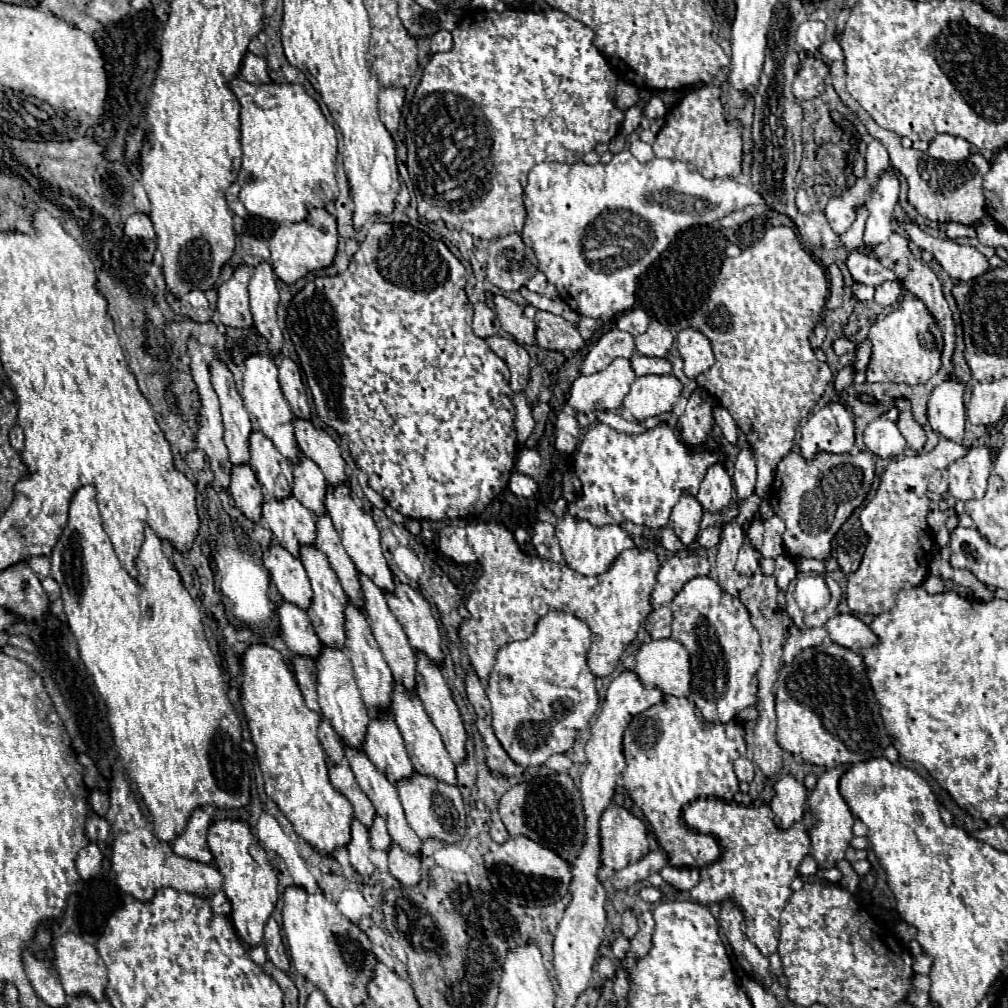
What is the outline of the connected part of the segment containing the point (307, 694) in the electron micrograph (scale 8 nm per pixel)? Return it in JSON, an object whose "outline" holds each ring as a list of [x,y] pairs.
{"outline":[[[295,656],[293,658],[293,670],[295,670],[295,678],[299,682],[299,688],[301,688],[301,694],[305,698],[305,704],[309,710],[313,712],[321,712],[319,704],[317,704],[317,680],[315,680],[315,662],[311,658],[305,658],[305,656]]]}

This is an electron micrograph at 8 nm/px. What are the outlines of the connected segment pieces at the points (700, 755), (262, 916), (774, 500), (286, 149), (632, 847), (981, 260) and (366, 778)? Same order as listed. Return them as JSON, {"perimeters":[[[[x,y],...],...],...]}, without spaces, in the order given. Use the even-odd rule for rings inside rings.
{"perimeters":[[[[665,696],[661,704],[651,706],[629,722],[623,734],[623,754],[627,760],[623,786],[643,810],[669,864],[677,868],[703,868],[713,864],[721,854],[717,840],[707,840],[705,834],[687,828],[681,818],[683,806],[703,796],[733,800],[735,792],[739,792],[733,760],[745,754],[743,724],[737,720],[727,724],[705,722],[687,698]]],[[[219,820],[209,828],[209,850],[215,858],[217,870],[223,874],[223,892],[231,902],[231,922],[237,936],[247,946],[263,944],[263,928],[275,910],[279,898],[277,874],[273,872],[267,854],[259,840],[251,834],[251,828],[243,820]]],[[[869,450],[849,452],[849,454],[829,454],[817,452],[815,458],[805,460],[797,452],[789,452],[775,472],[775,480],[769,494],[769,504],[773,512],[785,522],[785,532],[781,534],[785,554],[789,558],[831,558],[831,540],[843,522],[851,516],[855,508],[863,504],[871,490],[875,478],[875,460]]],[[[235,76],[229,88],[241,104],[241,148],[243,164],[237,176],[241,186],[239,200],[245,208],[261,218],[273,222],[301,222],[311,208],[323,208],[327,202],[335,200],[337,180],[335,180],[335,156],[337,156],[337,134],[335,128],[323,116],[319,104],[305,92],[301,84],[249,84]]],[[[611,804],[601,816],[601,862],[621,870],[649,854],[645,824],[625,808]]],[[[905,222],[903,224],[907,236],[921,248],[935,256],[935,260],[943,266],[943,270],[961,282],[969,282],[973,278],[979,278],[981,274],[989,272],[991,266],[987,258],[973,246],[961,246],[953,240],[941,240],[933,238],[927,232],[923,232],[917,224]]],[[[343,746],[345,748],[345,756],[347,756],[347,762],[355,774],[355,780],[357,784],[361,786],[361,790],[365,792],[365,796],[371,800],[371,804],[375,806],[377,810],[377,816],[381,816],[385,822],[387,822],[387,830],[389,830],[389,836],[395,844],[399,844],[407,854],[413,854],[413,856],[419,856],[421,854],[421,840],[417,838],[417,834],[413,834],[413,830],[409,830],[409,824],[405,822],[405,814],[403,814],[403,806],[401,806],[401,800],[397,798],[397,788],[383,776],[377,772],[377,768],[369,762],[369,758],[355,750],[355,748],[349,748],[349,746]]]]}

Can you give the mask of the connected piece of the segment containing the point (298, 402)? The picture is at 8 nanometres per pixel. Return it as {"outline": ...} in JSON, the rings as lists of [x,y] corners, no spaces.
{"outline":[[[281,358],[279,362],[279,384],[293,414],[301,420],[309,420],[309,404],[307,404],[305,386],[303,386],[299,368],[291,358]]]}

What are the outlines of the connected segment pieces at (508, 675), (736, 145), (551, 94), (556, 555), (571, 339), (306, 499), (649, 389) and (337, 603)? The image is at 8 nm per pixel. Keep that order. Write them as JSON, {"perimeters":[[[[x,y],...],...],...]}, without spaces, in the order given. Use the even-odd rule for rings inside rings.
{"perimeters":[[[[547,612],[529,638],[511,642],[497,652],[497,662],[487,678],[487,696],[493,706],[493,730],[501,746],[519,766],[541,766],[551,754],[567,752],[573,746],[577,732],[589,726],[589,720],[599,706],[595,688],[597,678],[587,666],[589,646],[591,630],[583,620],[567,612]]],[[[701,86],[685,94],[675,108],[665,116],[663,128],[657,132],[653,144],[657,158],[673,158],[691,162],[703,178],[727,178],[741,174],[741,156],[743,156],[743,124],[741,120],[727,122],[723,118],[721,88],[719,86]]],[[[505,10],[505,12],[473,12],[469,16],[463,16],[459,26],[453,30],[453,50],[445,54],[435,54],[429,64],[425,66],[421,84],[411,100],[409,116],[407,116],[407,168],[409,174],[415,182],[415,188],[421,192],[425,198],[417,198],[417,208],[419,216],[423,216],[429,222],[443,220],[447,226],[465,230],[475,238],[481,240],[495,240],[513,232],[519,232],[525,226],[525,206],[523,206],[523,186],[527,184],[527,174],[529,170],[539,162],[567,162],[567,164],[577,164],[583,160],[587,152],[595,148],[599,142],[609,142],[611,138],[617,136],[621,122],[623,122],[623,112],[617,110],[615,106],[615,88],[617,88],[617,76],[611,72],[607,60],[603,54],[593,46],[593,30],[587,28],[583,22],[571,18],[565,12],[559,10],[545,10],[545,12],[517,12],[517,10]],[[469,178],[477,178],[477,188],[471,190],[473,186],[469,184]]],[[[537,522],[535,524],[535,530],[533,530],[533,546],[537,550],[537,554],[545,560],[551,560],[551,562],[559,562],[563,564],[563,556],[561,556],[561,548],[559,548],[559,542],[557,542],[557,536],[555,536],[555,528],[547,522]]],[[[537,310],[535,314],[535,344],[539,348],[547,348],[547,350],[579,350],[585,340],[581,338],[579,330],[563,320],[561,316],[555,316],[551,312],[541,312]]],[[[299,454],[299,464],[293,466],[293,496],[315,516],[325,514],[325,476],[321,474],[319,466],[315,462],[309,462],[305,454]]],[[[673,374],[641,376],[631,384],[623,408],[627,408],[637,422],[645,422],[645,418],[671,412],[681,390],[683,386]]],[[[303,546],[301,548],[301,562],[307,570],[307,576],[311,580],[311,588],[313,588],[313,602],[307,610],[311,624],[319,636],[319,640],[323,642],[323,646],[327,648],[337,648],[343,650],[345,648],[345,606],[347,606],[347,594],[343,592],[341,584],[337,582],[335,572],[329,568],[329,562],[325,558],[325,554],[321,554],[317,548],[313,546]]]]}

